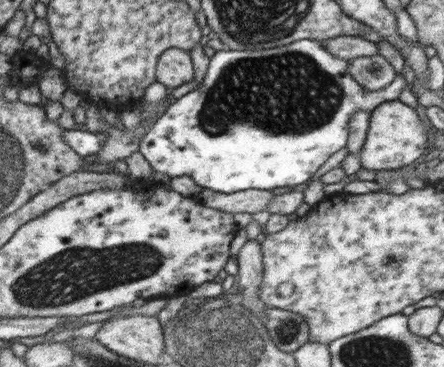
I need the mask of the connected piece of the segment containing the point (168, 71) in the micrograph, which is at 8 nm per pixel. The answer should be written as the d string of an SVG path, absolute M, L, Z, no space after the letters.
M169 48L160 56L157 68L157 82L174 90L194 78L194 65L189 51Z

